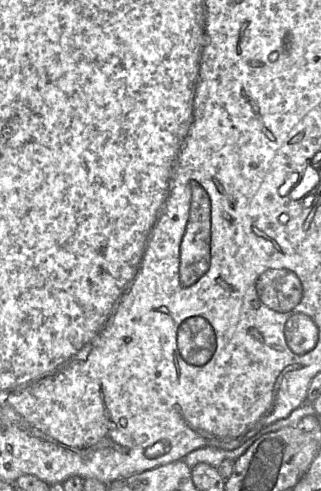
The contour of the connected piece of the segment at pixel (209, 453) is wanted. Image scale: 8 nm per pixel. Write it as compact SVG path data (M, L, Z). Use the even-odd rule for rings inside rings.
M305 403L301 405L300 407L293 410L289 416L286 418L277 420L273 422L272 424L269 424L262 428L257 434L255 434L253 437L248 439L246 442L244 442L242 445L235 449L226 450L226 449L220 449L216 447L201 447L198 449L193 450L192 452L188 453L182 460L190 467L194 467L198 463L207 463L215 468L219 467L223 460L231 459L236 460L238 459L253 443L256 439L258 439L258 434L265 430L266 428L272 426L273 424L288 419L292 414L294 414L296 411L298 411L301 408L304 408Z

